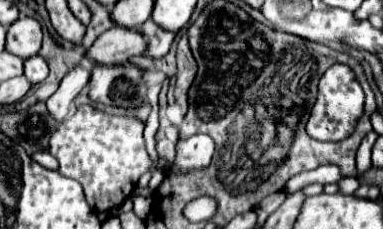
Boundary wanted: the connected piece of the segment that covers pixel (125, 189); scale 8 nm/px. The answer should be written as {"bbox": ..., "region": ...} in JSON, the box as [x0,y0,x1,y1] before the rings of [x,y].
{"bbox":[48,105,152,213],"region":[[[80,105],[58,125],[50,137],[48,153],[58,159],[58,173],[76,179],[86,193],[86,201],[94,213],[108,213],[134,193],[142,173],[152,169],[152,159],[146,153],[142,139],[144,123],[138,117],[108,115],[94,105]]]}

